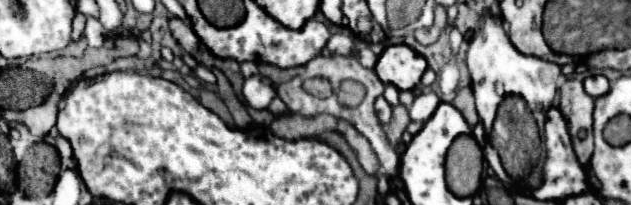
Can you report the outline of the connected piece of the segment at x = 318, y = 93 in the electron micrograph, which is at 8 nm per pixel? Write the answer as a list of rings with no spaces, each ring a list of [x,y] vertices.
[[[316,77],[316,79],[306,79],[306,81],[304,81],[304,91],[308,91],[308,93],[314,95],[314,97],[328,97],[328,95],[332,95],[330,83],[328,83],[326,79],[320,79],[320,77]]]

